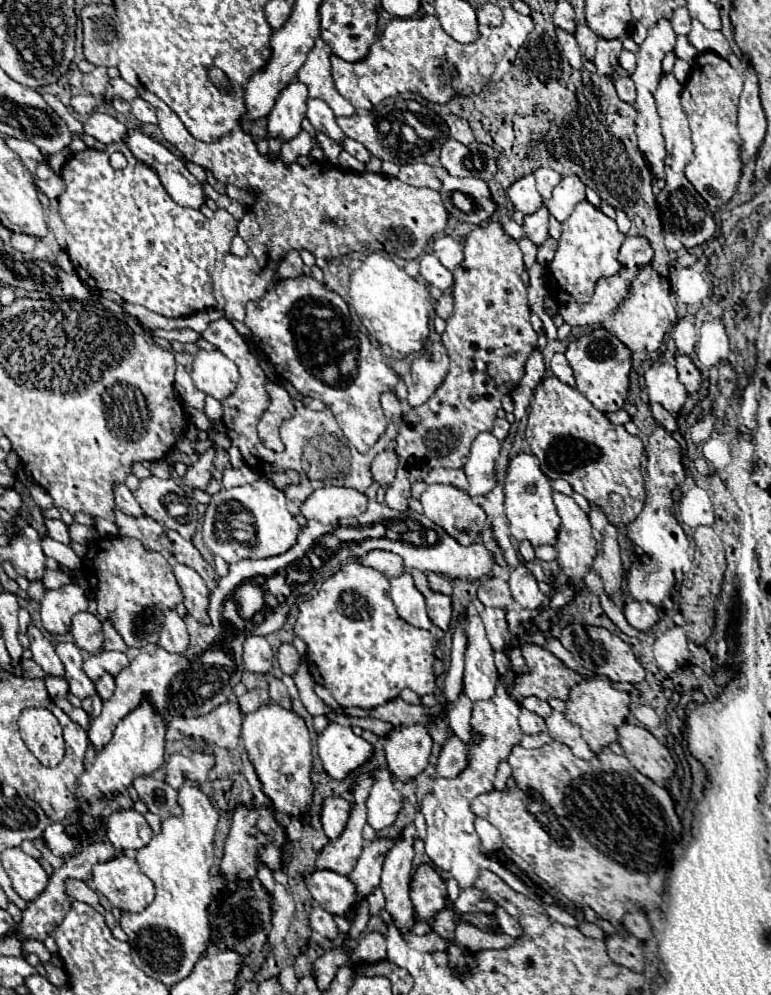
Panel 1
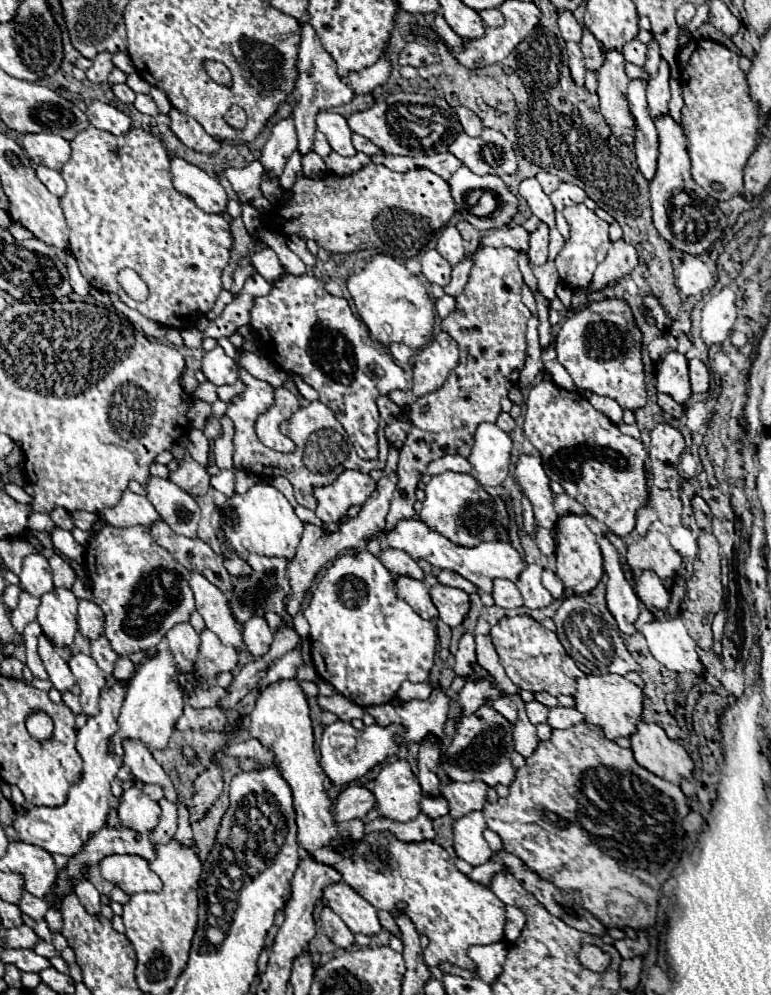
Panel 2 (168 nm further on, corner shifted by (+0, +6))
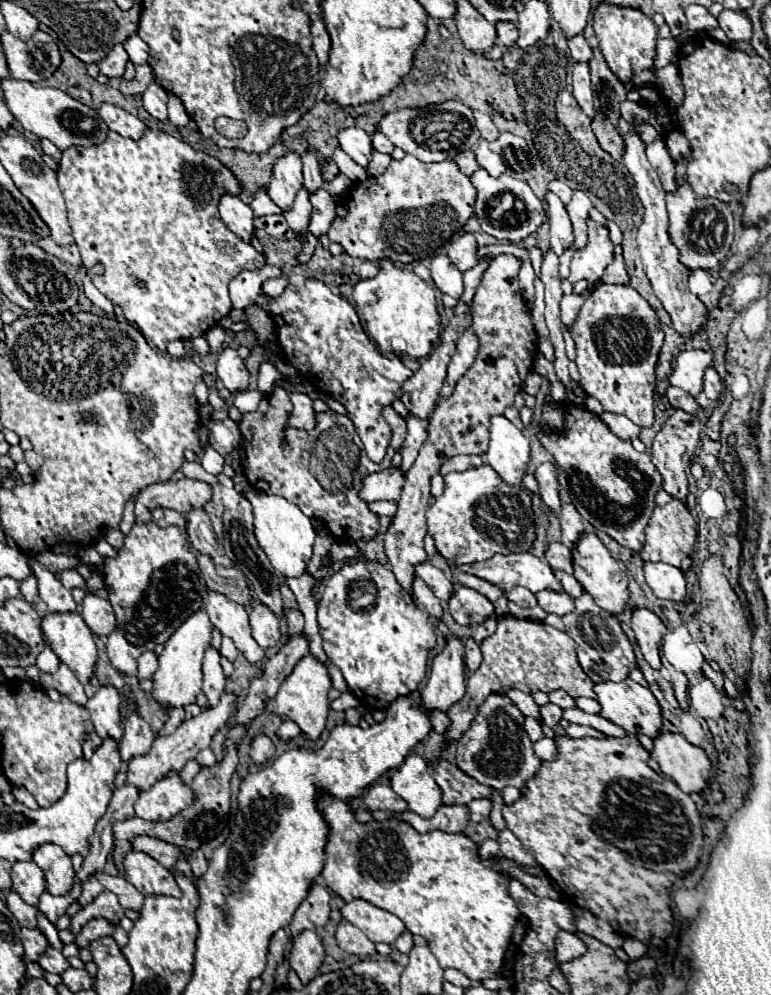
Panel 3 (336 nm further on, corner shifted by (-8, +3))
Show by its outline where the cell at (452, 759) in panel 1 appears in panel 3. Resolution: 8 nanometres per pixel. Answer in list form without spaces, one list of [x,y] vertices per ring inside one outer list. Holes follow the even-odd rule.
[[[492,693],[478,707],[478,715],[472,719],[470,729],[456,741],[456,745],[456,765],[478,783],[490,785],[494,789],[504,789],[508,785],[522,789],[542,765],[532,749],[530,737],[524,731],[522,711],[504,693]]]

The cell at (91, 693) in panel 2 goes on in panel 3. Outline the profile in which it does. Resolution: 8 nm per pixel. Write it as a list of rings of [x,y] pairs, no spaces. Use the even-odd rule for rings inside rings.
[[[100,687],[98,693],[86,703],[86,709],[92,715],[94,729],[98,737],[114,739],[120,741],[124,735],[122,727],[122,709],[120,709],[120,695],[114,687]]]

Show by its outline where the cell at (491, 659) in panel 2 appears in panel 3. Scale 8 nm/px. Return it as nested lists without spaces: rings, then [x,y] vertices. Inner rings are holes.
[[[510,689],[506,695],[516,703],[516,707],[518,707],[526,717],[532,717],[532,719],[538,719],[538,721],[540,721],[540,713],[538,713],[540,707],[534,703],[532,695],[522,693],[522,691],[518,691],[518,689]]]

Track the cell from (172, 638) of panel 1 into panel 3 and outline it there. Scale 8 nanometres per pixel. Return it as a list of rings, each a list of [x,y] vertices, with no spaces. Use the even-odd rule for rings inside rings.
[[[210,647],[210,649],[206,651],[202,671],[204,671],[204,685],[202,685],[202,691],[206,693],[210,707],[216,707],[220,695],[224,693],[226,677],[224,677],[222,667],[220,667],[220,653],[218,653],[214,647]]]

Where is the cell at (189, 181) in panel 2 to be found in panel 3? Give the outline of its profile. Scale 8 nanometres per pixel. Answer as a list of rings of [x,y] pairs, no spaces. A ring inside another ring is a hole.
[[[224,195],[220,199],[220,217],[230,231],[242,237],[246,243],[254,237],[254,213],[252,209],[234,195]]]

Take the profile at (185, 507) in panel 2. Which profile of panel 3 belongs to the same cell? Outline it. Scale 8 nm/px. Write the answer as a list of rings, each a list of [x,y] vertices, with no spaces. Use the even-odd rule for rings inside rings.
[[[192,509],[186,513],[186,529],[188,529],[188,537],[192,547],[198,553],[208,555],[216,565],[222,567],[232,567],[232,559],[224,553],[222,543],[218,541],[212,523],[208,519],[208,515],[204,513],[204,509]]]

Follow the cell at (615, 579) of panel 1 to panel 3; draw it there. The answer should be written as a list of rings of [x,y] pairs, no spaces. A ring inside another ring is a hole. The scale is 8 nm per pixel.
[[[634,609],[632,615],[632,629],[636,633],[636,641],[640,645],[640,651],[644,659],[650,663],[652,669],[662,669],[660,661],[660,643],[662,635],[666,635],[666,625],[660,621],[658,615],[654,615],[648,609]]]

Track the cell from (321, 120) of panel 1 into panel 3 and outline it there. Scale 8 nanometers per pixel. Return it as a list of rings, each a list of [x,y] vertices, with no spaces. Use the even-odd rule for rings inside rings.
[[[348,127],[344,131],[338,133],[338,141],[340,147],[362,167],[368,167],[370,159],[372,159],[372,139],[366,131],[358,129],[358,127]]]

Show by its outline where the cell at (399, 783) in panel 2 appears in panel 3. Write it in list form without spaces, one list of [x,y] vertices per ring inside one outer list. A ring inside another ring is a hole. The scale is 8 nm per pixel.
[[[416,753],[406,757],[390,781],[392,789],[408,803],[410,811],[420,817],[432,817],[442,805],[442,791],[432,779],[428,763]]]

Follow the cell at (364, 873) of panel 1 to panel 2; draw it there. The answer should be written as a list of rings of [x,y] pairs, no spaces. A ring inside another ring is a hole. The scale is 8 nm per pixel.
[[[418,814],[410,822],[396,822],[396,820],[386,820],[386,818],[376,818],[374,822],[366,824],[364,834],[376,834],[376,832],[390,832],[394,834],[400,842],[412,844],[412,842],[424,842],[434,838],[434,828],[432,820],[424,814]]]

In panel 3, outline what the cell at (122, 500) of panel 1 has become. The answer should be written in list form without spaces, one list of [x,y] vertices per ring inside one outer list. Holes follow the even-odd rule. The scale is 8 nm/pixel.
[[[162,507],[152,511],[152,521],[160,527],[172,527],[172,525],[184,527],[186,525],[186,519],[184,519],[182,513],[178,513],[174,509],[162,509]]]

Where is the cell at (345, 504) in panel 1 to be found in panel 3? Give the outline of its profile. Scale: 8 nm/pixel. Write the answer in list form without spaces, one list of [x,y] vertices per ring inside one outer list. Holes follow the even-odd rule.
[[[388,467],[386,471],[370,473],[368,477],[364,477],[360,495],[366,501],[378,501],[378,499],[398,501],[404,481],[406,481],[406,477],[400,467]]]

